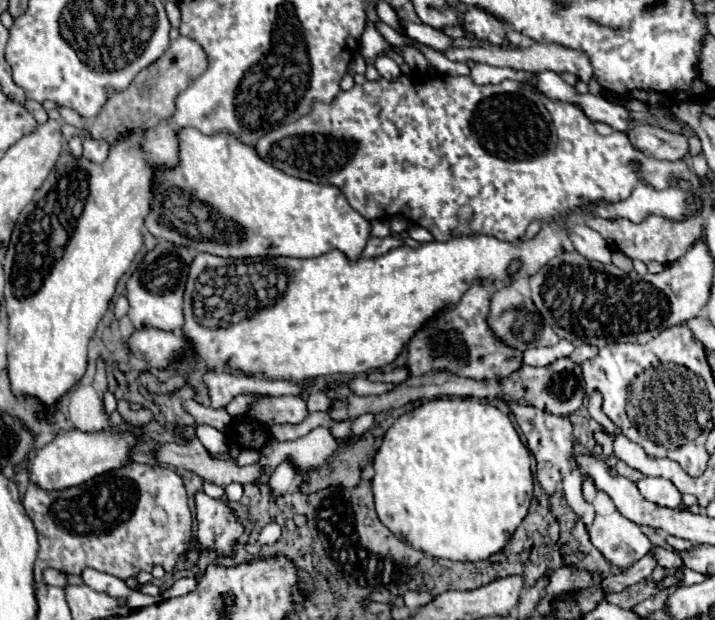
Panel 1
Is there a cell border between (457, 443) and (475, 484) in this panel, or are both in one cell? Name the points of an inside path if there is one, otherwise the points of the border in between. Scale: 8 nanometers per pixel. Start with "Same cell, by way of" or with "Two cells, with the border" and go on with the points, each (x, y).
Same cell, by way of (461, 473)

